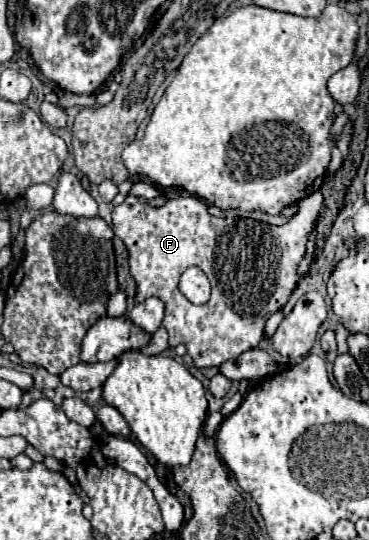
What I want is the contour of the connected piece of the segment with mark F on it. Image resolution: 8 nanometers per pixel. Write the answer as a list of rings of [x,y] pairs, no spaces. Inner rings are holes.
[[[315,191],[301,199],[301,209],[289,223],[275,227],[257,219],[213,217],[207,213],[207,205],[197,197],[169,199],[163,207],[155,209],[141,203],[137,197],[127,195],[127,199],[113,209],[113,231],[129,251],[129,271],[137,283],[135,303],[145,301],[147,297],[157,297],[165,303],[163,327],[169,333],[169,347],[183,343],[197,367],[219,367],[223,361],[237,359],[241,353],[257,347],[265,337],[267,317],[289,301],[289,295],[297,285],[297,263],[305,255],[307,235],[321,205],[323,195],[321,191]],[[193,265],[205,271],[213,287],[211,299],[205,305],[189,303],[177,287],[183,271]]]

